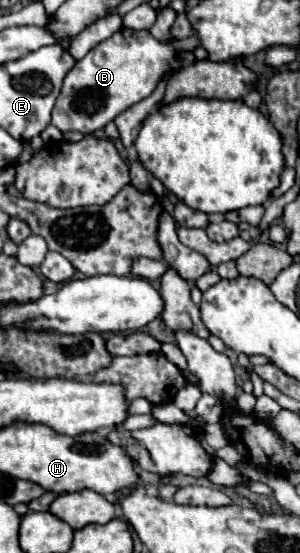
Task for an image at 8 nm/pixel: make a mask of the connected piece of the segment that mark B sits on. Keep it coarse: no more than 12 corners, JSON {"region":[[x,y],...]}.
{"region":[[118,30],[66,74],[52,108],[60,132],[92,134],[150,96],[176,50]]}

